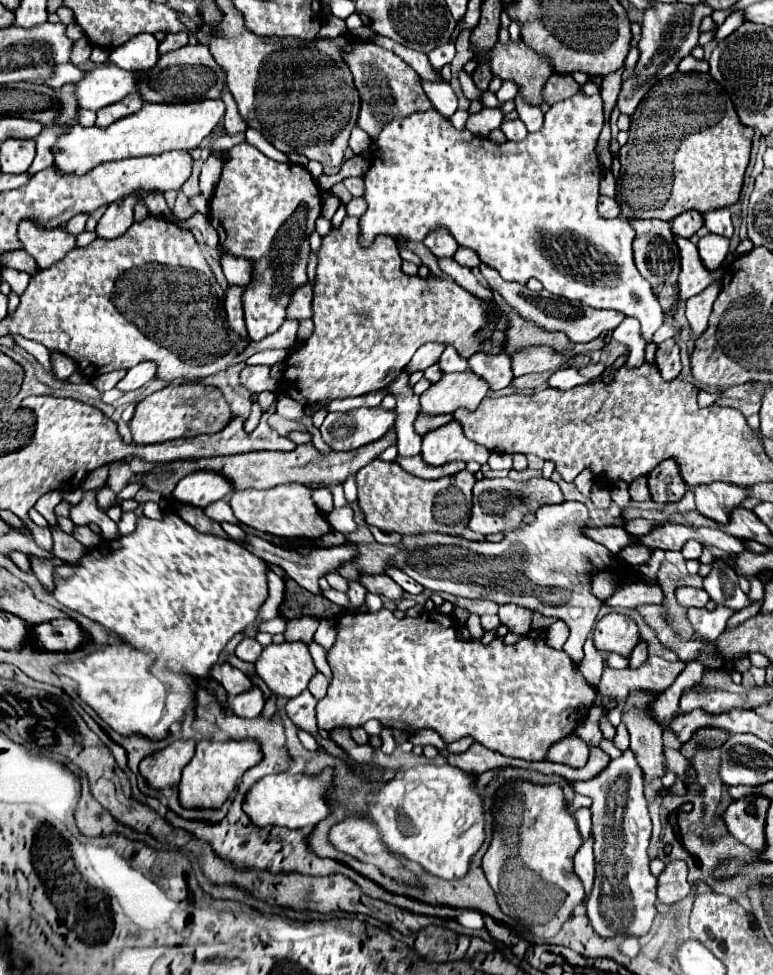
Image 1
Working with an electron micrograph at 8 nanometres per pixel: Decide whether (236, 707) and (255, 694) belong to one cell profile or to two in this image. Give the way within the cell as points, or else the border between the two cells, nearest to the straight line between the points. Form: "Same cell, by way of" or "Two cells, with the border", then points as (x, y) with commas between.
Same cell, by way of (238, 704)

